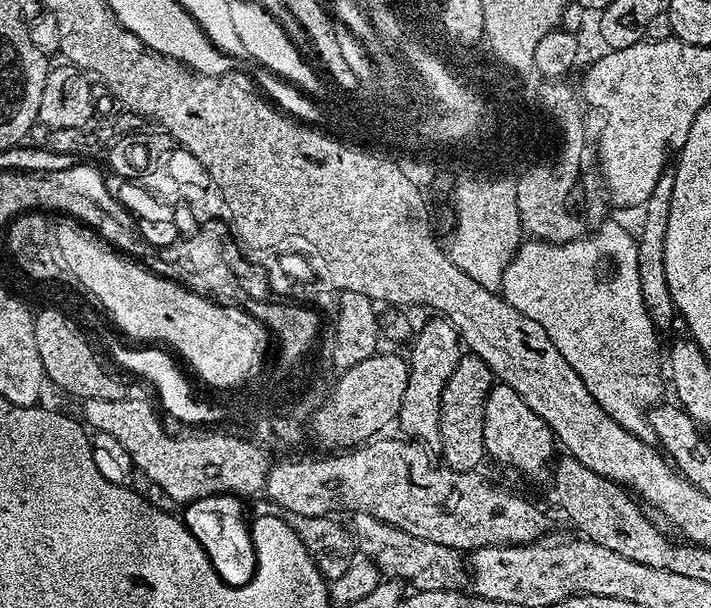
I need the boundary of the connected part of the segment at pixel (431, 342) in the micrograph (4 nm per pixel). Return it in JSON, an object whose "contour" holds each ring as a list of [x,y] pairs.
{"contour":[[[432,318],[420,328],[420,333],[412,340],[412,353],[407,353],[408,385],[406,394],[402,394],[402,406],[398,425],[405,437],[411,438],[425,446],[432,446],[440,439],[440,403],[442,390],[454,374],[462,355],[462,341],[456,328],[443,318]]]}

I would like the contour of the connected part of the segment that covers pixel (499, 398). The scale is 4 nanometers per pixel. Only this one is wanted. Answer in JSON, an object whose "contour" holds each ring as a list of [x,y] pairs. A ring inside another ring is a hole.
{"contour":[[[499,382],[493,383],[486,398],[483,434],[484,450],[491,459],[493,456],[498,463],[521,472],[528,480],[544,480],[547,476],[549,479],[549,464],[557,455],[555,452],[558,452],[558,441],[548,423],[538,418],[538,414],[534,414],[534,410],[530,410],[526,402],[522,402],[518,390]]]}

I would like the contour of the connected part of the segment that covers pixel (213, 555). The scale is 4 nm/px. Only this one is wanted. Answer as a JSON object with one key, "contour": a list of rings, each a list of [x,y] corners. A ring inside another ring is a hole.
{"contour":[[[220,493],[192,500],[182,510],[184,525],[210,558],[220,580],[232,588],[248,585],[256,573],[256,548],[248,520],[244,518],[242,504],[243,501],[233,493]]]}

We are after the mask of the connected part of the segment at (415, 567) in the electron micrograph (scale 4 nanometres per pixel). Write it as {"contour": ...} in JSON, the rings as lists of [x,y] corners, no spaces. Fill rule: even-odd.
{"contour":[[[357,513],[353,520],[355,522],[352,528],[359,553],[373,560],[385,577],[408,586],[410,584],[415,591],[421,592],[433,592],[434,590],[453,592],[467,587],[470,574],[463,553],[452,547],[439,545],[438,542],[430,542],[429,539],[406,534],[402,529],[383,523],[372,515]]]}

